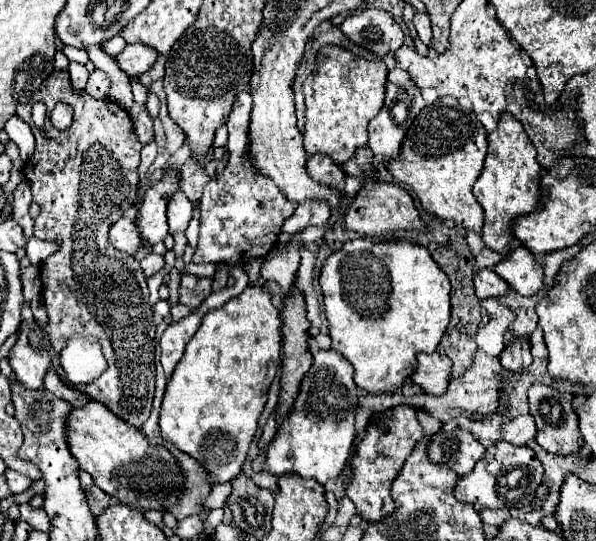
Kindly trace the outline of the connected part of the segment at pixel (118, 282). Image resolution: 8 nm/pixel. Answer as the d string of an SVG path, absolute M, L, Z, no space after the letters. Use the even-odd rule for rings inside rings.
M54 72L50 78L34 92L32 102L20 104L16 116L22 118L32 126L36 136L36 150L32 158L24 164L24 176L32 186L32 196L40 204L40 214L34 220L34 236L42 240L60 240L60 250L46 258L40 276L42 276L42 298L48 310L48 326L50 326L50 342L56 352L64 348L64 342L74 334L94 336L104 350L108 360L106 372L88 386L82 386L82 392L108 406L118 418L126 420L130 426L142 430L142 424L150 416L152 400L154 400L154 318L152 306L148 304L148 286L144 272L138 260L130 254L122 254L108 240L108 228L122 218L122 214L136 204L138 192L138 164L140 164L140 150L142 144L138 142L132 120L126 110L110 100L96 100L88 94L74 96L70 88L68 72ZM36 102L46 104L46 122L42 128L34 126L32 122L32 106ZM62 102L74 108L74 120L68 130L56 130L50 122L50 112L54 106Z

